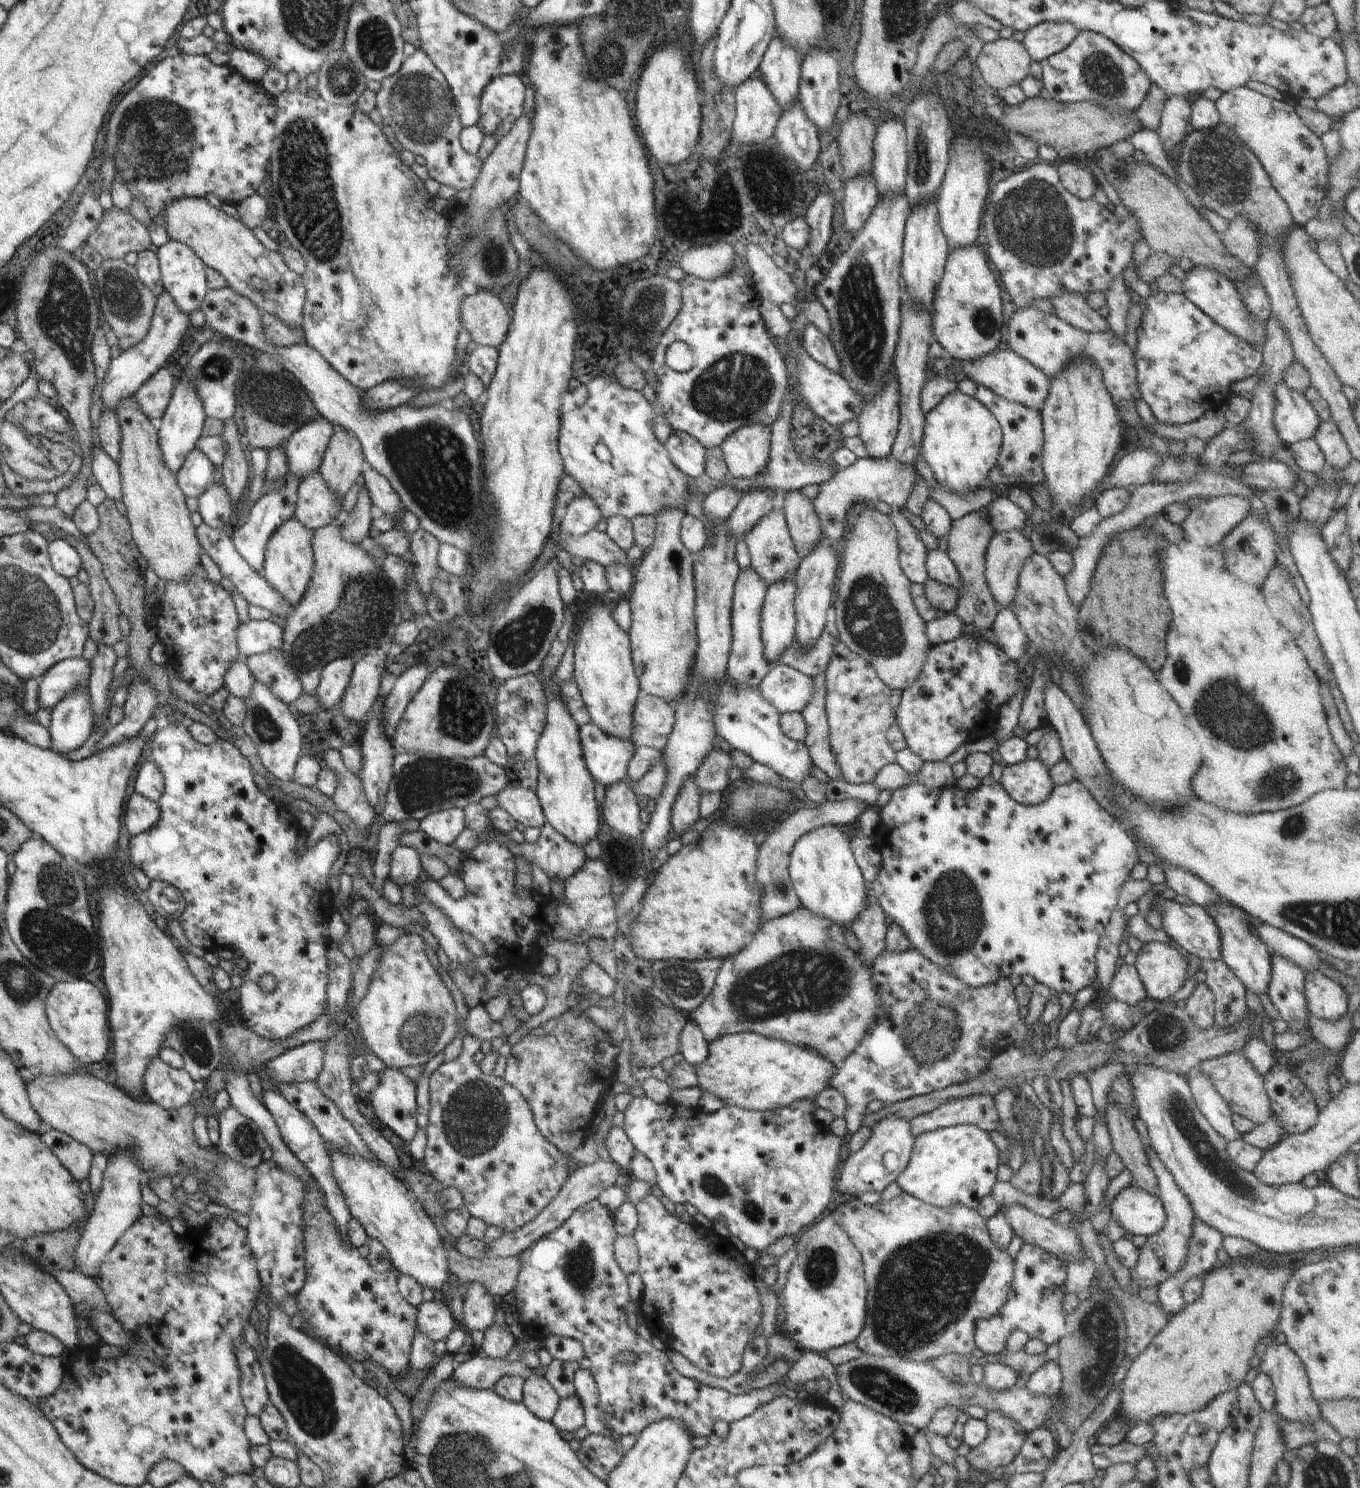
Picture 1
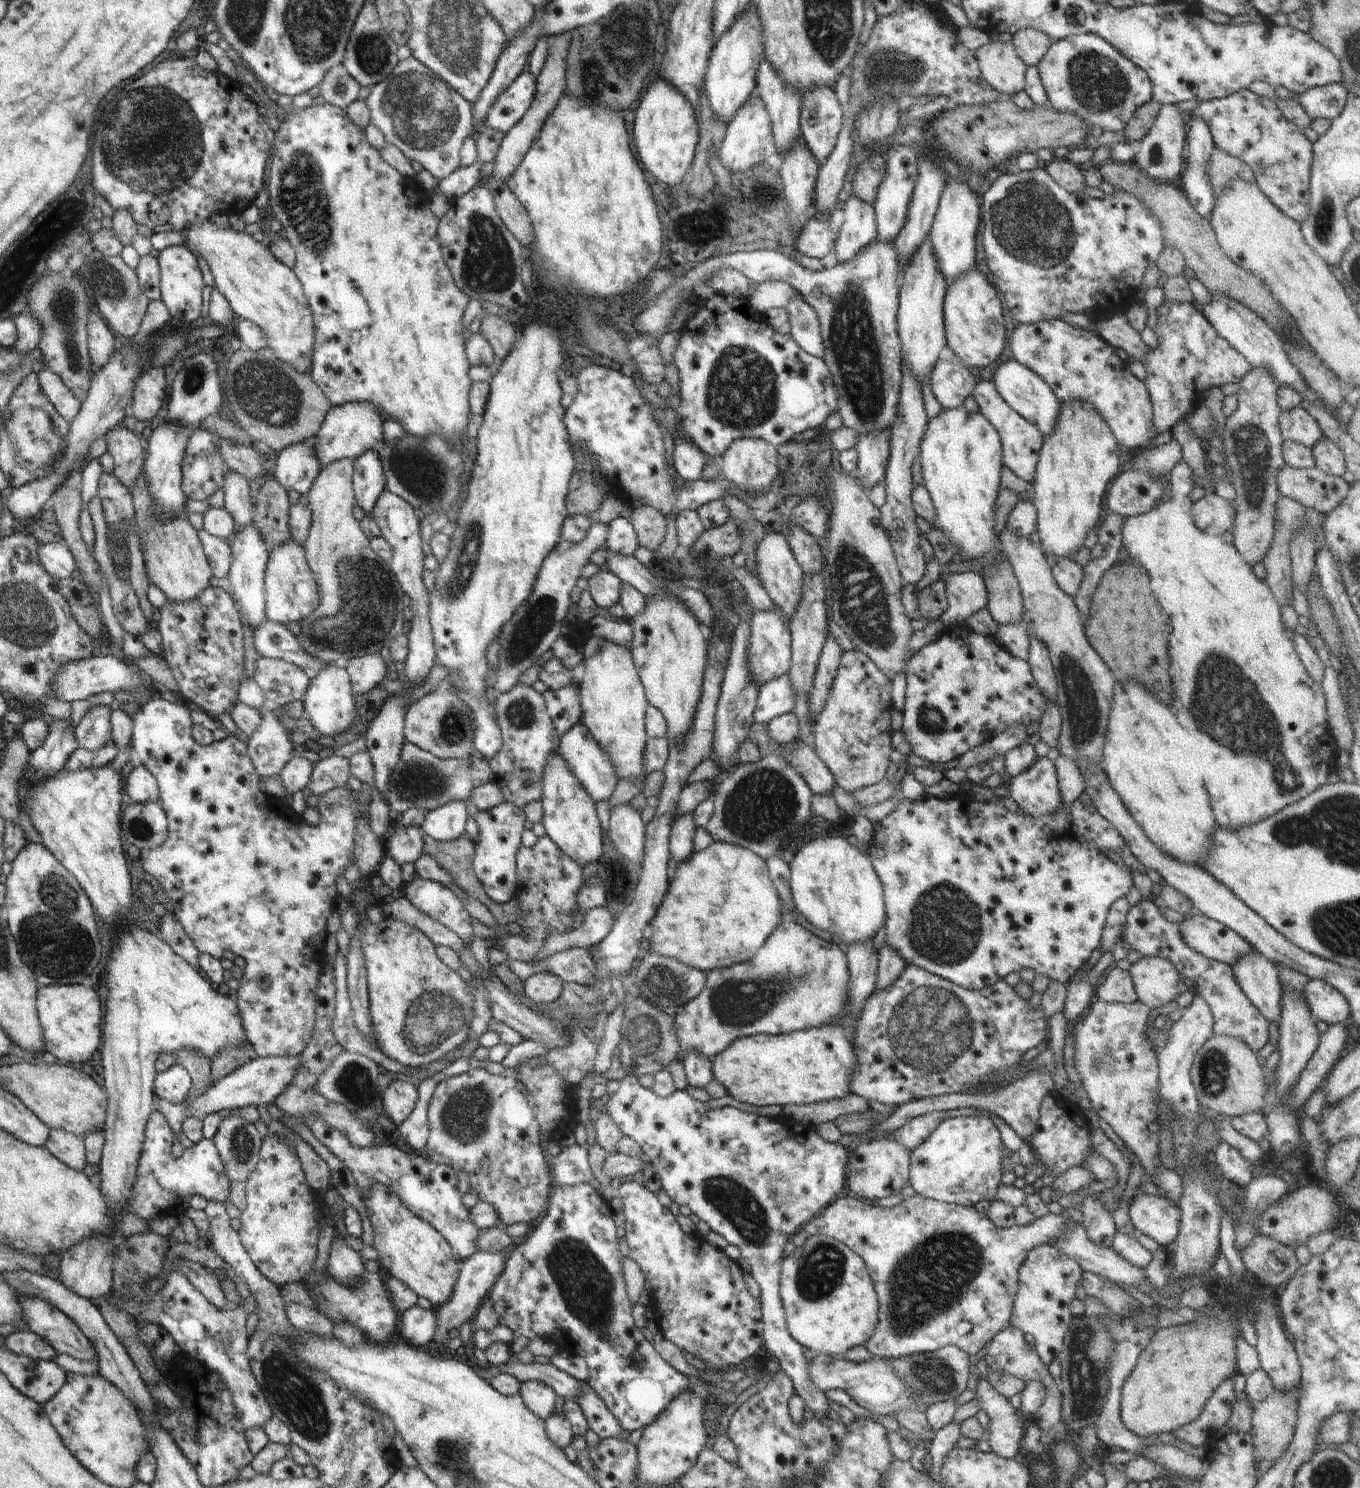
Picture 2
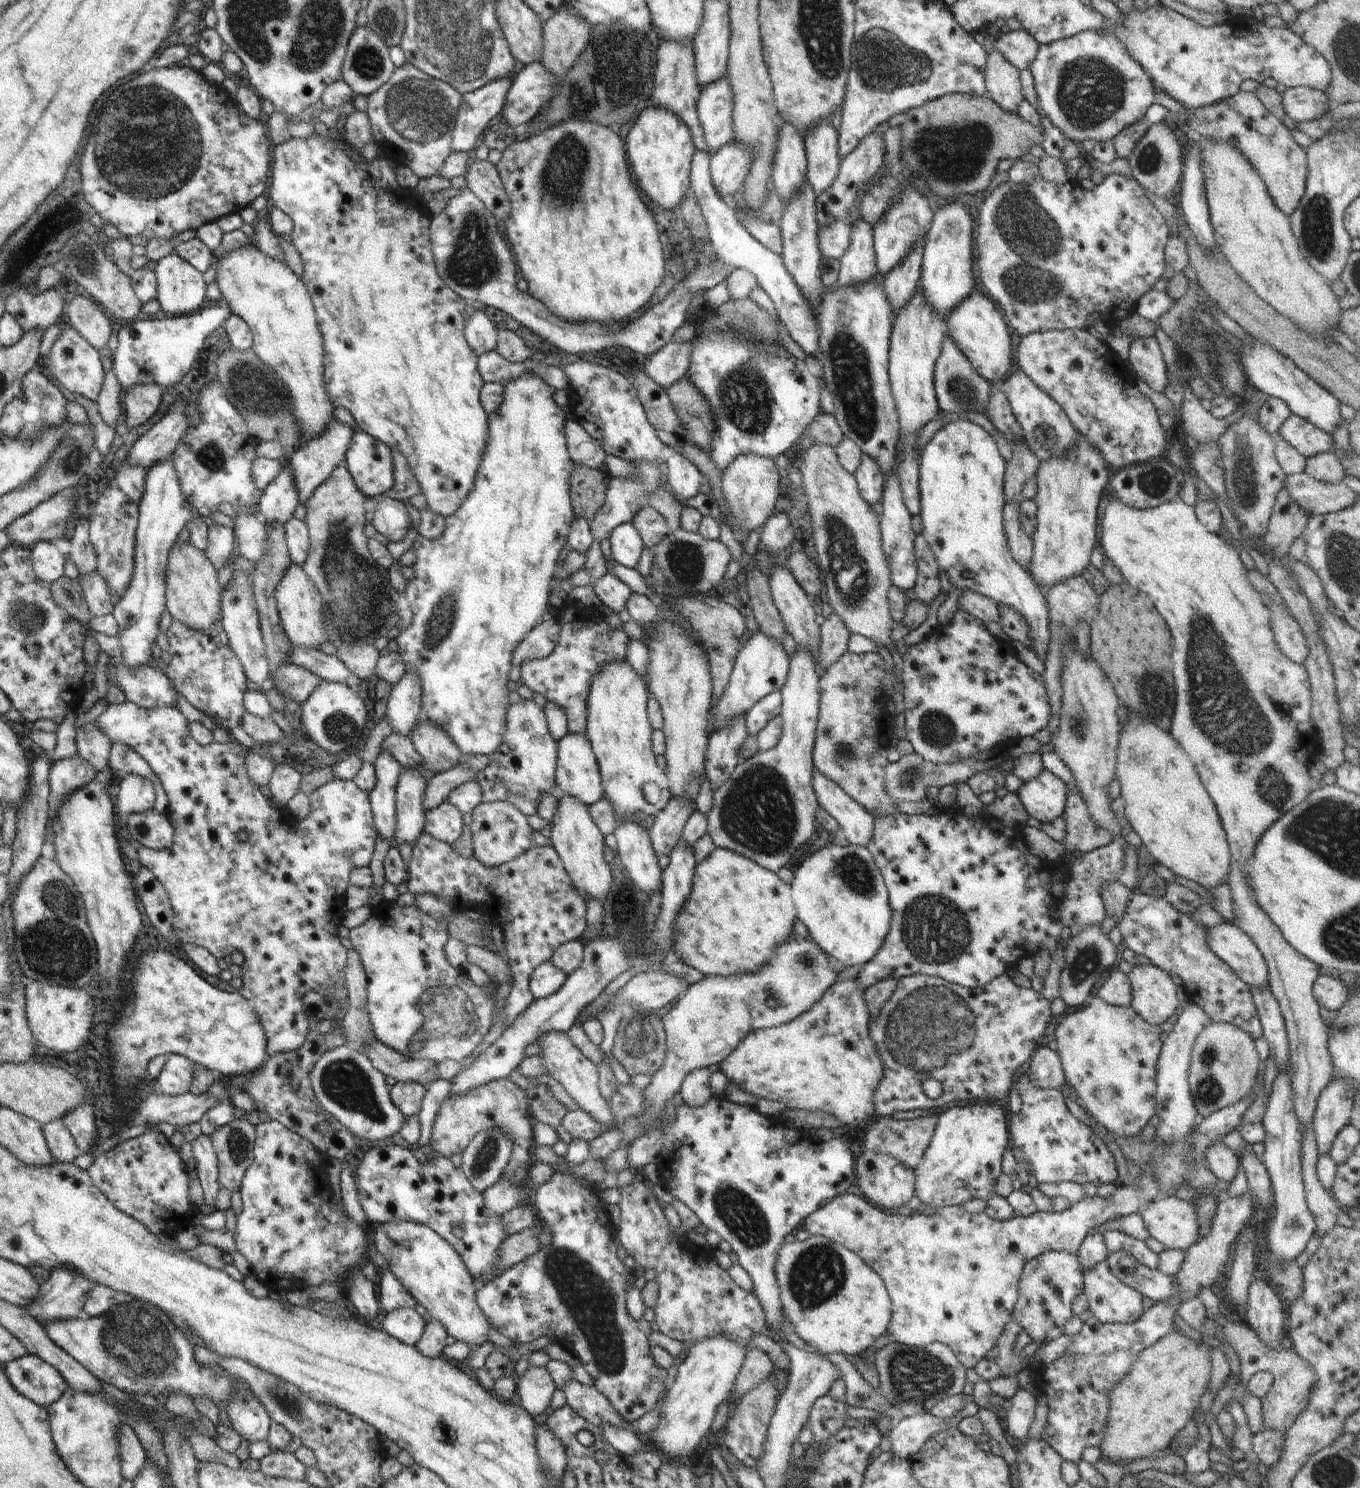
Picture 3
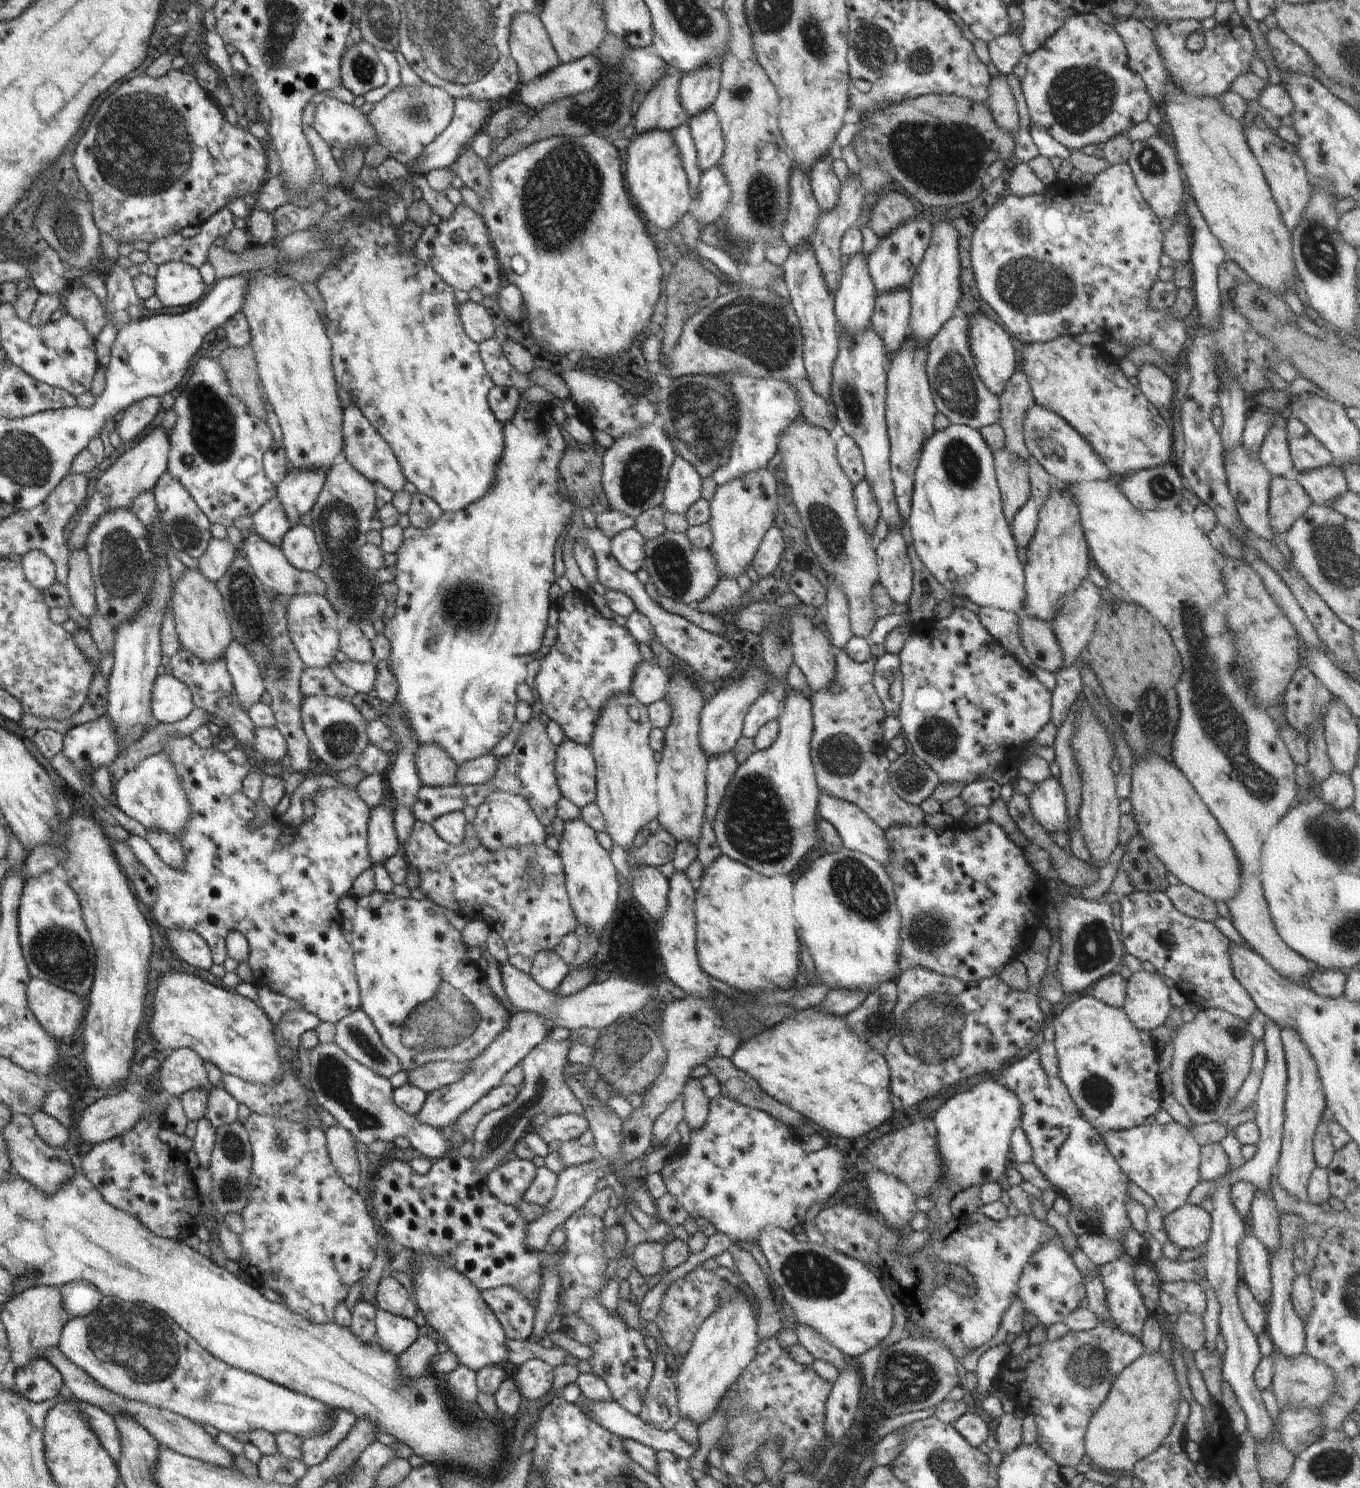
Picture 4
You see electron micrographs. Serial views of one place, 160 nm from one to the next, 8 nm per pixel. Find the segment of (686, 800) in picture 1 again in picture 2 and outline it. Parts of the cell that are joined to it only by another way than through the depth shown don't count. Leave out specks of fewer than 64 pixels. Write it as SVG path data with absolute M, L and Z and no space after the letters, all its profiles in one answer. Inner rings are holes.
M693 814L678 815L673 820L669 836L669 851L678 863L686 860L695 850L693 838L696 829Z

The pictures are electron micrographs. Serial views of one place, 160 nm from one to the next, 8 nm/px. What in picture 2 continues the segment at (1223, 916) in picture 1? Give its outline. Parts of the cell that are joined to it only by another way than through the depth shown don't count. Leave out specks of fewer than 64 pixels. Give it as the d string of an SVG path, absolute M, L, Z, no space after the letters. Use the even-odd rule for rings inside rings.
M1258 951L1241 956L1231 966L1234 978L1250 1002L1267 1018L1277 1023L1281 1015L1281 980L1275 964Z

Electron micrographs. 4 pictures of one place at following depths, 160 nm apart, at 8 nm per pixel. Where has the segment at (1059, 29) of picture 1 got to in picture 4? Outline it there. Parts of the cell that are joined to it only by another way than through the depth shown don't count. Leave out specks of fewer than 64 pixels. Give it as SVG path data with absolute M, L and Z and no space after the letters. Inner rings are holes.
M1004 34L987 44L991 62L1001 74L1008 75L1014 71L1016 64L1026 57L1020 40L1014 34Z

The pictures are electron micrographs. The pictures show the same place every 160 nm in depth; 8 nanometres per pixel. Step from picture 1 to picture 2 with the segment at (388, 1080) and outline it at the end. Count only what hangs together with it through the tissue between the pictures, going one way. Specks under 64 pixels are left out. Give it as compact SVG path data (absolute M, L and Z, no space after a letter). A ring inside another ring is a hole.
M398 1079L392 1080L382 1094L383 1112L398 1128L416 1108L419 1092L412 1083Z

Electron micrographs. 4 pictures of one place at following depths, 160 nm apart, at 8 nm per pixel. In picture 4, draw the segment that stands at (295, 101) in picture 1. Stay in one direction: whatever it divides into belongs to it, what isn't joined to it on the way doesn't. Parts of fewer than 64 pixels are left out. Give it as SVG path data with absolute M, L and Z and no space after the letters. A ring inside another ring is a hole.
M316 167L316 176L312 180L312 188L308 188L308 196L304 196L304 198L292 198L292 192L288 192L284 188L284 180L280 180L280 175L270 178L270 180L265 180L258 195L254 197L256 203L252 209L254 211L266 211L270 214L274 214L274 210L287 204L310 209L311 206L314 206L314 202L318 202L318 200L326 202L328 210L324 212L324 216L316 222L315 226L320 226L326 232L330 228L334 230L334 236L326 240L324 247L338 250L340 258L336 260L334 266L324 270L324 274L320 276L320 280L315 285L318 291L320 291L322 300L324 300L324 306L326 306L324 308L326 317L323 320L323 325L331 343L334 377L337 385L342 386L346 390L346 393L352 396L352 401L360 408L360 412L370 420L370 424L372 424L376 432L388 442L388 445L392 448L392 453L396 456L405 480L414 484L419 492L426 494L428 498L432 498L440 506L443 513L454 513L464 510L464 508L468 508L468 505L472 505L476 500L480 500L482 496L486 496L496 484L496 464L499 464L500 458L504 454L504 428L494 417L494 414L492 414L488 403L488 394L495 385L480 359L479 346L468 338L466 332L464 332L464 328L462 328L458 304L454 294L455 291L438 274L435 274L432 268L428 268L426 264L422 264L416 258L416 254L414 254L415 240L422 234L422 226L418 226L412 220L407 220L400 226L394 226L387 214L382 214L380 218L368 216L366 202L362 202L362 200L356 198L350 190L344 190L344 186L341 183L336 188L326 190L326 182L322 179L322 172L320 172L320 168L318 167Z

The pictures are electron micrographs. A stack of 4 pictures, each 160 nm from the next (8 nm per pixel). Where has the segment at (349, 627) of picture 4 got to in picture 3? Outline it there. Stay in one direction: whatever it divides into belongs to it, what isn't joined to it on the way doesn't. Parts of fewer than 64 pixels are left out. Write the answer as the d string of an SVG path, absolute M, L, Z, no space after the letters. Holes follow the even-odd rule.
M340 641L335 654L350 672L361 680L368 680L370 676L376 674L376 665L381 652L368 642L343 643Z

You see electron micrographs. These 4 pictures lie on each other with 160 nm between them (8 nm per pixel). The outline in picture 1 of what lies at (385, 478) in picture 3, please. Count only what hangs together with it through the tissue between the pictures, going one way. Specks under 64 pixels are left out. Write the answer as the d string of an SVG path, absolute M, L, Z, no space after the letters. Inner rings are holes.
M361 482L361 489L354 508L344 515L341 528L343 537L352 543L364 543L372 532L370 526L375 516L375 509L363 482Z

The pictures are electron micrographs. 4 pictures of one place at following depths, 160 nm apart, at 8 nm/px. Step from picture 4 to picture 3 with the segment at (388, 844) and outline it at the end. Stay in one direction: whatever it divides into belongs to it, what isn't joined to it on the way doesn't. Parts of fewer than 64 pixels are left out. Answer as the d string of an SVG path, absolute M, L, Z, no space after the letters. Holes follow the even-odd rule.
M386 749L381 750L373 765L376 771L376 782L368 796L374 826L381 839L391 843L395 840L397 825L395 794L401 766Z

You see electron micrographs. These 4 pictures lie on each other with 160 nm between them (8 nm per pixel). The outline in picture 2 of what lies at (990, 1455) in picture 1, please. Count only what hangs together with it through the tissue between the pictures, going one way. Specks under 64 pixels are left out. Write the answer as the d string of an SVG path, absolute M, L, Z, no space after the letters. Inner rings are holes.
M984 1377L977 1382L976 1400L980 1403L980 1408L988 1415L990 1424L989 1430L986 1432L988 1444L992 1448L992 1453L1003 1459L1014 1459L1018 1450L1020 1450L1020 1442L1026 1434L1028 1426L1026 1420L1010 1404L1005 1396L1002 1396Z

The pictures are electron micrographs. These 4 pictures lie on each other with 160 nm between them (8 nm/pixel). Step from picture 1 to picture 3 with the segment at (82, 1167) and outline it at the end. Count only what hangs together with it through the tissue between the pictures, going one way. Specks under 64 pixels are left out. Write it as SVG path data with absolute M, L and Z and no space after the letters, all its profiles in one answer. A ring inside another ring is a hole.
M55 1120L42 1126L48 1150L56 1162L73 1163L74 1159L82 1154L62 1120Z

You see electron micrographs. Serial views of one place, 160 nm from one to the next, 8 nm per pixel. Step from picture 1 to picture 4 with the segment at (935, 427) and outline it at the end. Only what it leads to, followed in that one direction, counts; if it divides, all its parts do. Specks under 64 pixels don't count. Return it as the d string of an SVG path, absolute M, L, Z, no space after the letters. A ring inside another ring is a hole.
M951 424L924 444L914 478L908 523L912 546L924 568L952 596L968 598L979 607L1018 612L1024 610L1024 570L1003 512L992 451L979 430Z

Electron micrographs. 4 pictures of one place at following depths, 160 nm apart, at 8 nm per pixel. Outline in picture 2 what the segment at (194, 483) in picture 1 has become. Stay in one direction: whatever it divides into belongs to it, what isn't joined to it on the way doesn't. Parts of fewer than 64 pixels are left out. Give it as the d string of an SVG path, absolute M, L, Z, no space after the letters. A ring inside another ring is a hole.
M199 428L195 429L189 438L182 463L182 488L187 498L207 501L207 498L212 496L218 488L223 487L224 475L232 472L222 458L219 449L221 440L209 431Z

